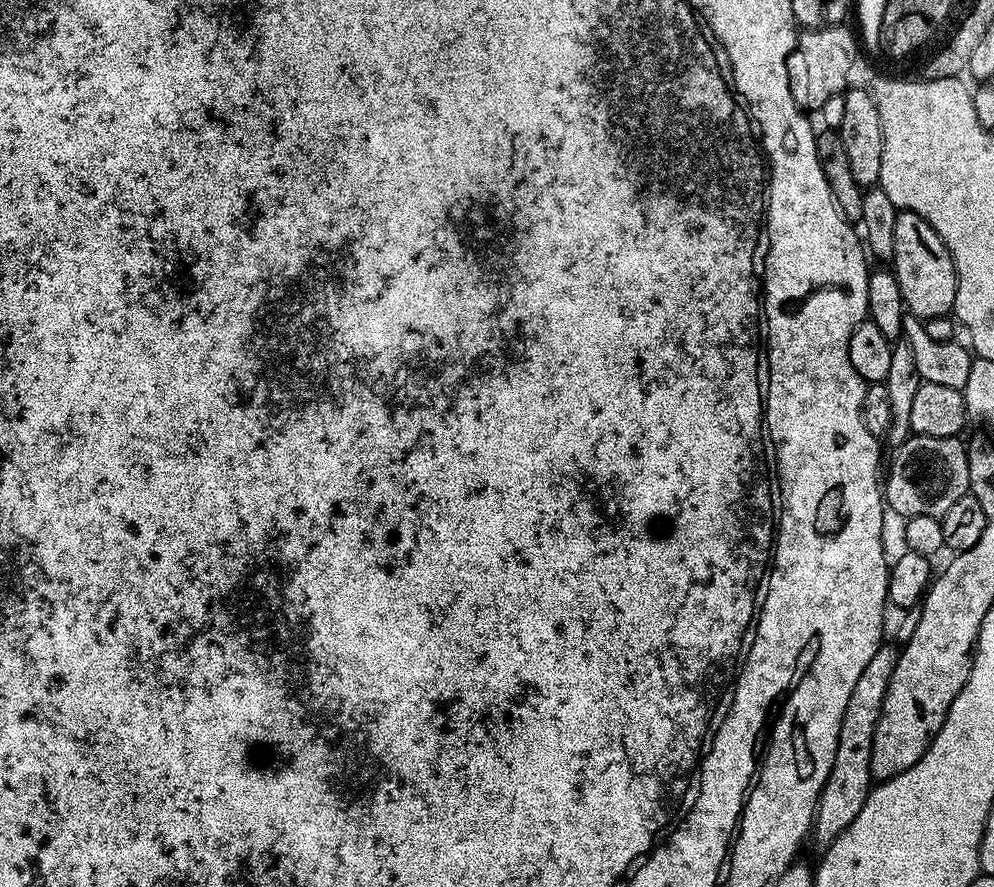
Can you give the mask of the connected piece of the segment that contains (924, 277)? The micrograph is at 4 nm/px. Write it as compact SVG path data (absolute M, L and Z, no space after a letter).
M898 211L898 222L894 222L894 254L890 267L898 278L898 290L904 299L905 309L911 315L925 321L939 316L948 316L952 312L956 297L956 267L950 250L944 245L942 238L938 238L934 226L926 222L926 218L918 218L918 214L913 212Z

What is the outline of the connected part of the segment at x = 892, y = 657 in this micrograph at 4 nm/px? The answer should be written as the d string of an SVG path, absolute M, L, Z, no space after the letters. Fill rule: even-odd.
M880 647L874 658L870 658L870 662L862 669L862 675L858 677L858 682L850 693L850 702L846 702L842 726L838 730L838 746L834 750L834 766L822 786L816 803L816 814L812 817L810 836L811 839L816 839L817 849L823 850L831 846L840 837L842 830L846 830L846 826L850 826L850 822L858 818L858 810L862 810L868 793L874 787L870 770L874 730L878 726L878 718L882 714L884 699L899 657L899 651L895 647Z

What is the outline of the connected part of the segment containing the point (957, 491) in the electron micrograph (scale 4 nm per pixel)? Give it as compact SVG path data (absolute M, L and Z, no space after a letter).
M909 435L903 444L895 449L892 465L887 465L886 479L882 484L882 495L887 507L892 508L900 518L910 516L935 516L946 514L958 498L969 495L970 466L968 450L963 439L947 436L930 438L929 436Z

